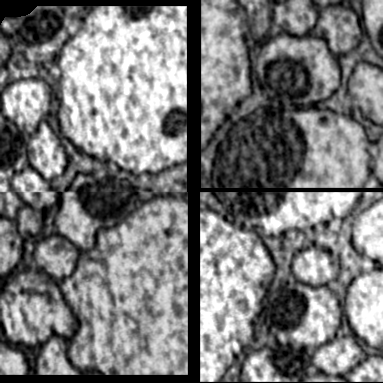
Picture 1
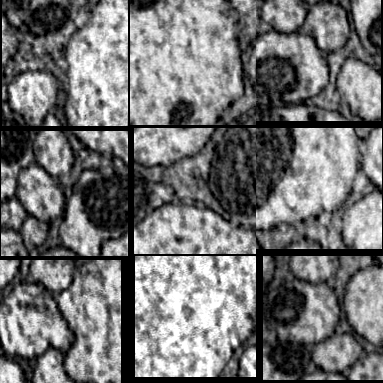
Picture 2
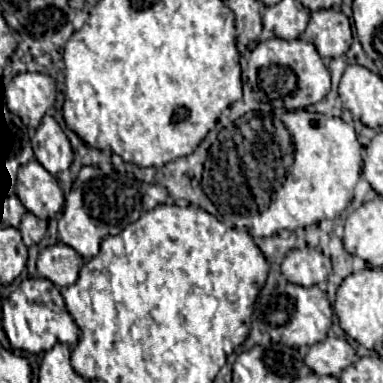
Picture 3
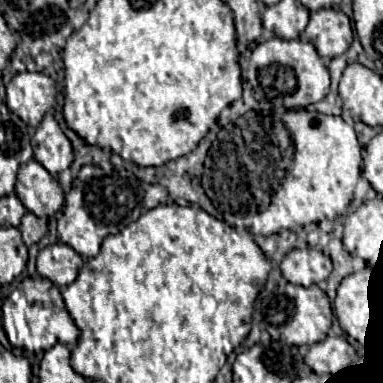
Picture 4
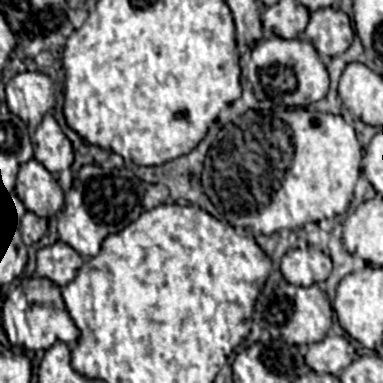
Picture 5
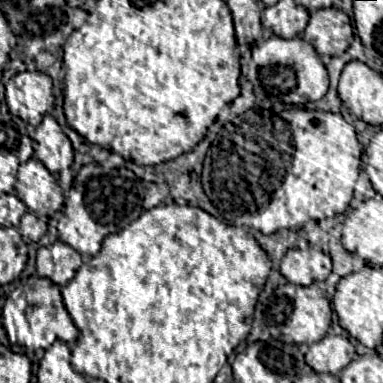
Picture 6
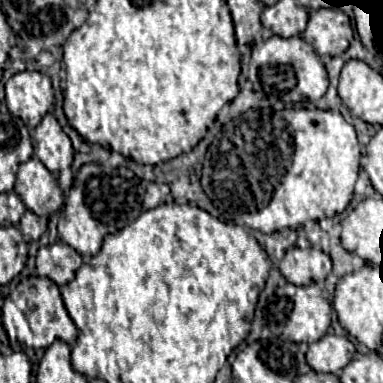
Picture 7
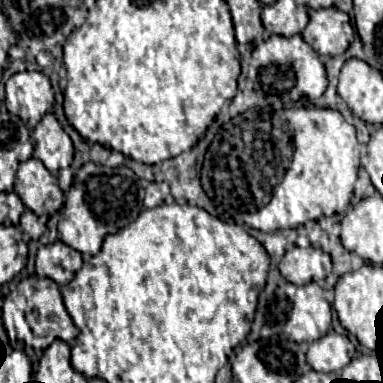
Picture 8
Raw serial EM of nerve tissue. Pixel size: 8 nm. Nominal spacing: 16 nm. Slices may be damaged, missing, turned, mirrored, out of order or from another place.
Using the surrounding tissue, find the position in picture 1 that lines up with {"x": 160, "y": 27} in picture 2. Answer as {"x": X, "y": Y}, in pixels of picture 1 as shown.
{"x": 153, "y": 36}

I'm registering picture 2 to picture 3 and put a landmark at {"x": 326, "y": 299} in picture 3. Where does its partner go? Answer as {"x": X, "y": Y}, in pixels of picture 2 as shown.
{"x": 333, "y": 295}

